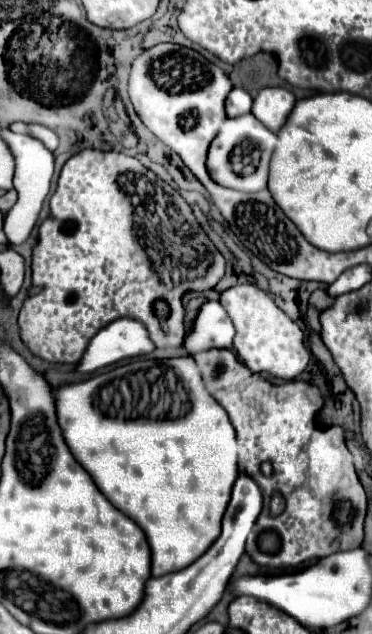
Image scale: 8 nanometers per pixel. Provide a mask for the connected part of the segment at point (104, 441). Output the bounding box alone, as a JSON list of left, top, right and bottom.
[52,356,238,576]

